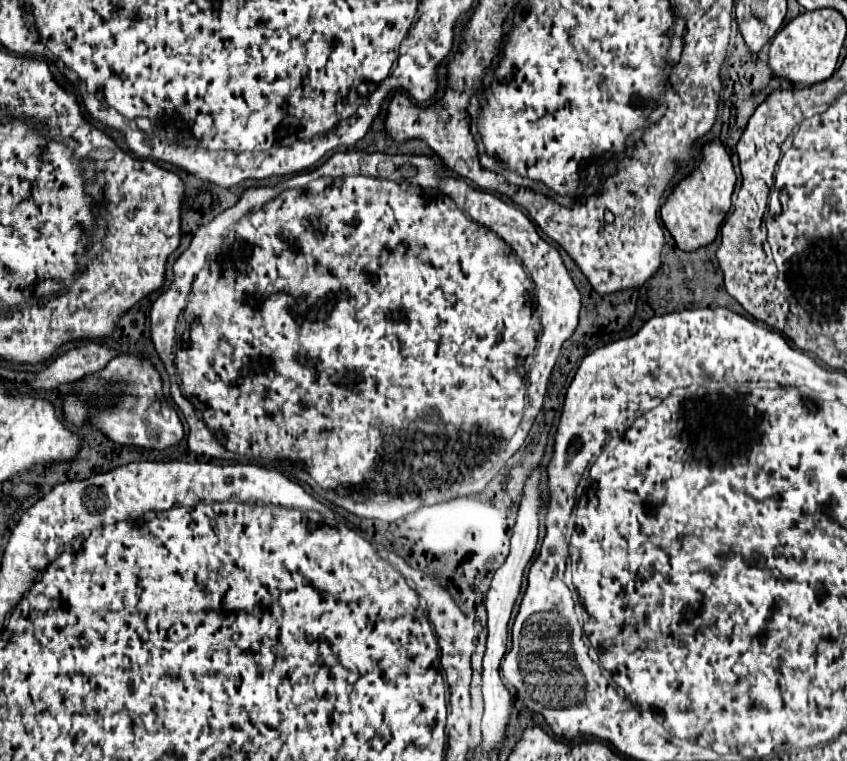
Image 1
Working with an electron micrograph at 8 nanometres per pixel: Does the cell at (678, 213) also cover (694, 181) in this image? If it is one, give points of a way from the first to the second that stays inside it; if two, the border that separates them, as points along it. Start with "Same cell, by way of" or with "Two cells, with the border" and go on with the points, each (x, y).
Same cell, by way of (686, 204)

